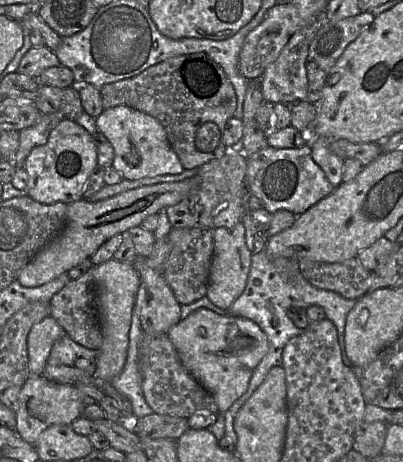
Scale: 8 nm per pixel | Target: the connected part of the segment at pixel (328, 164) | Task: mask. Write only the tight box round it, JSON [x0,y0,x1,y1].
[302,127,344,188]

